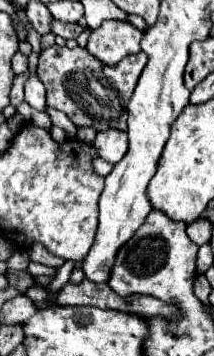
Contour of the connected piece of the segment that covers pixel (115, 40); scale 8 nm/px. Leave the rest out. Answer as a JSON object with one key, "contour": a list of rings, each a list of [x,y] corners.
{"contour":[[[105,21],[101,27],[91,31],[87,49],[105,65],[117,65],[123,57],[139,53],[139,41],[143,31],[135,29],[127,21]]]}

